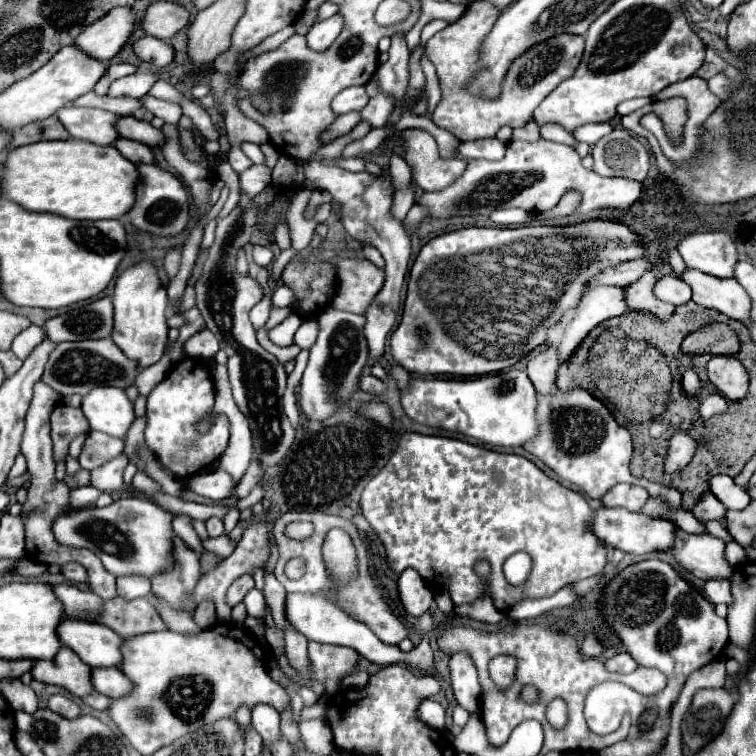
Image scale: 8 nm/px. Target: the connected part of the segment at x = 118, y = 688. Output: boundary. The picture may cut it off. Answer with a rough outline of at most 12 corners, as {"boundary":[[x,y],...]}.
{"boundary":[[116,667],[92,669],[92,685],[112,699],[134,683]]}

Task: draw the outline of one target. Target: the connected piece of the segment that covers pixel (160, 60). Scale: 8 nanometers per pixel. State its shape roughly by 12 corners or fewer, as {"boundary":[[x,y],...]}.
{"boundary":[[142,37],[134,51],[142,61],[158,69],[174,61],[170,41]]}

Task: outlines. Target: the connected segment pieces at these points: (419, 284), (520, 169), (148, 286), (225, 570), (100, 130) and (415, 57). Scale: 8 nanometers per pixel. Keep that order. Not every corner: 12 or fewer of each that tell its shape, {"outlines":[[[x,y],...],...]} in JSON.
{"outlines":[[[628,225],[428,241],[392,357],[482,377],[546,343]],[[546,139],[474,159],[450,187],[418,199],[430,219],[576,209],[628,209],[640,183],[600,177]],[[150,263],[116,279],[112,341],[146,369],[168,343],[166,287]],[[266,523],[250,525],[234,553],[202,575],[194,603],[230,621],[226,591],[268,561]],[[82,107],[58,109],[74,139],[114,145],[118,115]],[[420,49],[410,59],[410,87],[424,89],[426,79],[420,69]]]}

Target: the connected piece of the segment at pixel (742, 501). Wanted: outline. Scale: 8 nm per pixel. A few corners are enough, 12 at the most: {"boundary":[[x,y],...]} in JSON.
{"boundary":[[732,477],[710,479],[712,493],[728,507],[742,511],[750,495]]}

